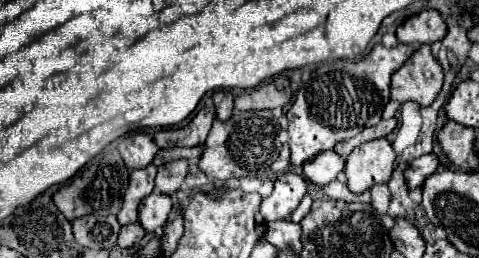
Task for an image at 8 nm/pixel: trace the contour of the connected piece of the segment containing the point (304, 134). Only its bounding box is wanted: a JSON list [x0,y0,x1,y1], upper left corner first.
[286,44,414,168]

